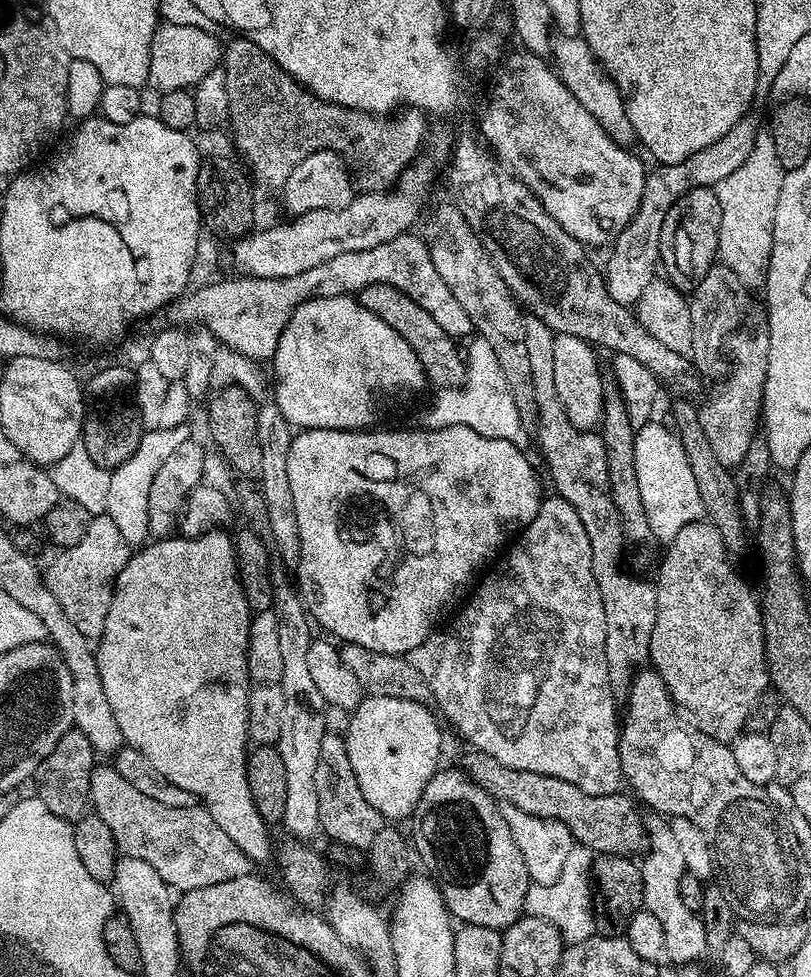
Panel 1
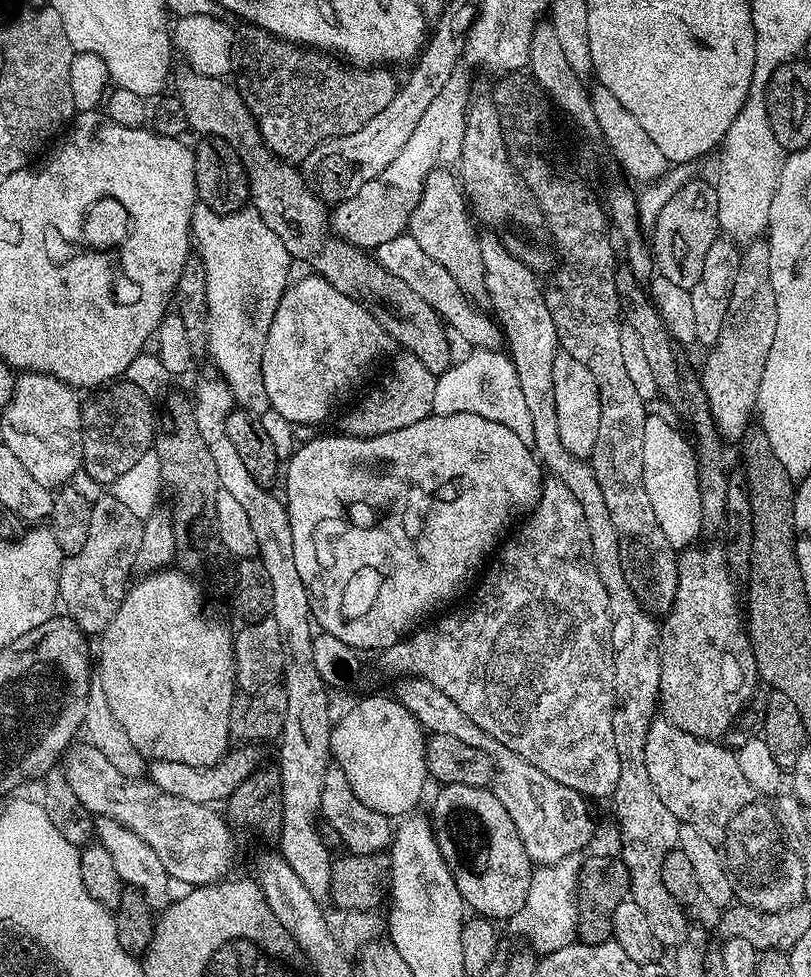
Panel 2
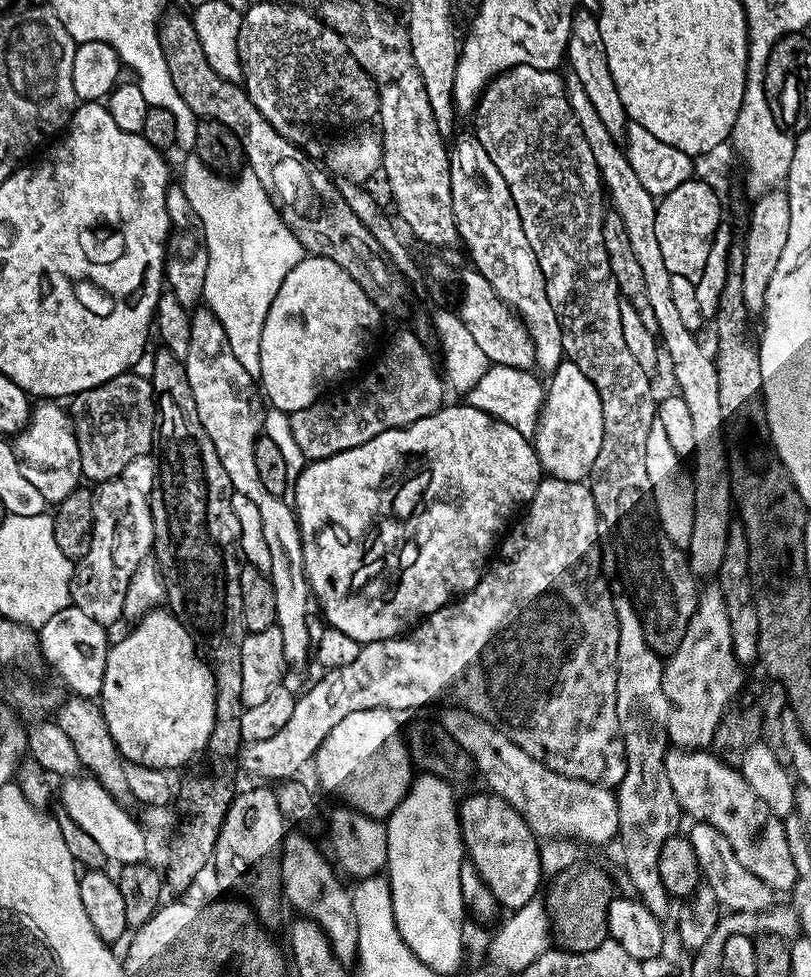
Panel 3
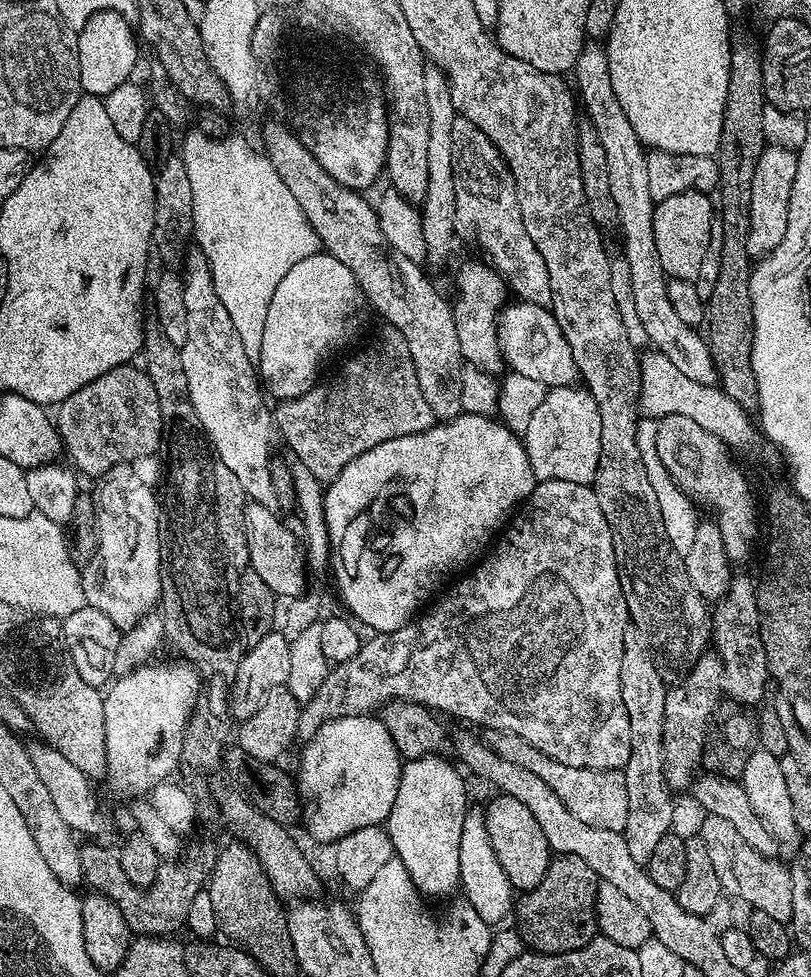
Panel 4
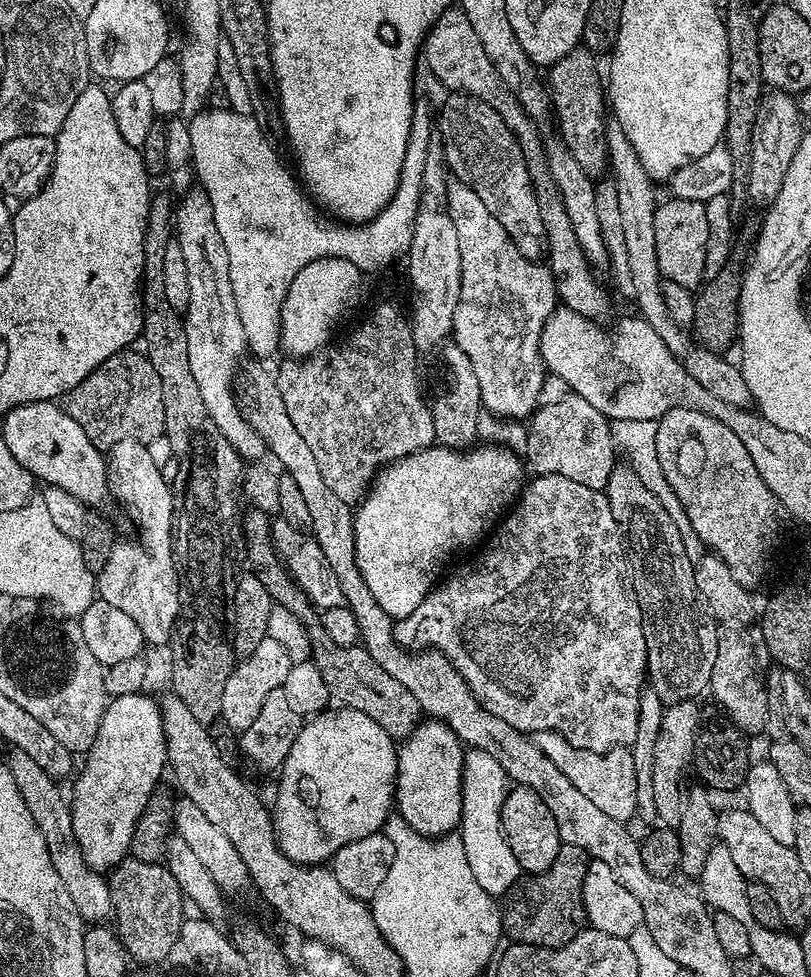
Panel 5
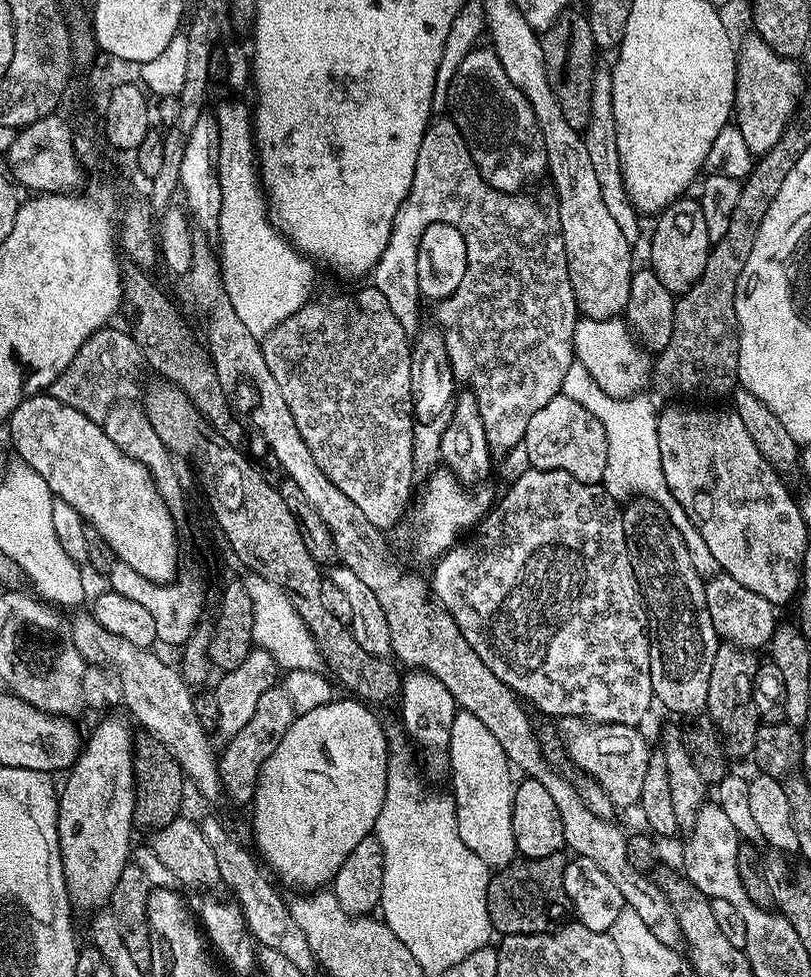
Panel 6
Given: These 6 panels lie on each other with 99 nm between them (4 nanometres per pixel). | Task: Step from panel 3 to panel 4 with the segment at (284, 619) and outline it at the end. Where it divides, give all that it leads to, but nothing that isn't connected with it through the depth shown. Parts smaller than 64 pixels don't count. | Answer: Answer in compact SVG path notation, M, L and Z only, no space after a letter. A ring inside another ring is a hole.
M199 247L187 251L182 264L182 279L187 329L180 353L194 414L198 414L198 422L202 422L218 458L222 458L234 478L238 478L238 486L242 486L245 497L275 509L274 486L270 483L274 412L264 401L257 365L247 357L238 330L226 306L218 299L208 259Z

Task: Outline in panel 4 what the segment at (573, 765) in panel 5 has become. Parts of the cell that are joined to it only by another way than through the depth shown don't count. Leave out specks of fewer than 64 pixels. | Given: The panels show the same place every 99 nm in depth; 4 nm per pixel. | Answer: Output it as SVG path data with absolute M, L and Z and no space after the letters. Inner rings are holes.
M493 731L489 736L492 736L487 737L486 740L489 748L493 748L502 758L538 774L538 778L542 778L542 782L546 782L546 786L550 786L550 790L554 790L554 794L558 794L558 798L562 798L562 802L568 807L570 814L582 818L582 822L586 822L590 826L623 833L628 813L626 778L623 771L599 772L589 768L566 766L562 762L542 754L542 750L538 750L534 746L530 746L530 742L518 738L518 734Z

